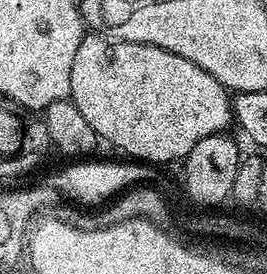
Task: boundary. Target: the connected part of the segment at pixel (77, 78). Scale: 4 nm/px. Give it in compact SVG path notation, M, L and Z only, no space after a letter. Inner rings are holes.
M100 34L85 35L84 40L78 46L78 54L74 54L74 70L70 70L70 90L72 91L71 100L78 106L78 110L82 110L86 122L90 122L90 126L94 126L97 137L103 143L105 140L106 143L121 148L125 152L123 155L133 161L147 162L153 166L168 164L171 160L183 161L184 157L190 154L190 150L194 150L194 146L198 146L198 142L202 142L202 138L210 138L219 132L227 133L229 131L228 124L230 128L234 120L232 100L228 89L223 88L214 78L210 78L210 74L206 74L206 70L194 66L194 62L186 62L186 58L182 58L178 54L170 54L165 48L155 48L149 44L111 40Z

